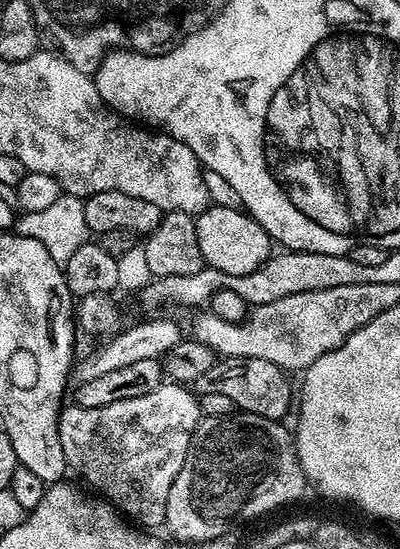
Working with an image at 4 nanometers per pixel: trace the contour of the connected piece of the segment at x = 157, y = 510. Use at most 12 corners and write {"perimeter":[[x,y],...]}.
{"perimeter":[[170,380],[58,416],[67,467],[161,527],[202,417]]}

